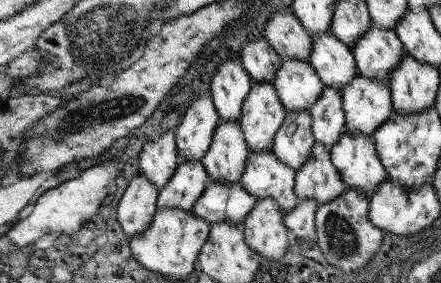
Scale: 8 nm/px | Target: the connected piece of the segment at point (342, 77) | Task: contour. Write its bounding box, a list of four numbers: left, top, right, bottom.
[310,32,356,90]

